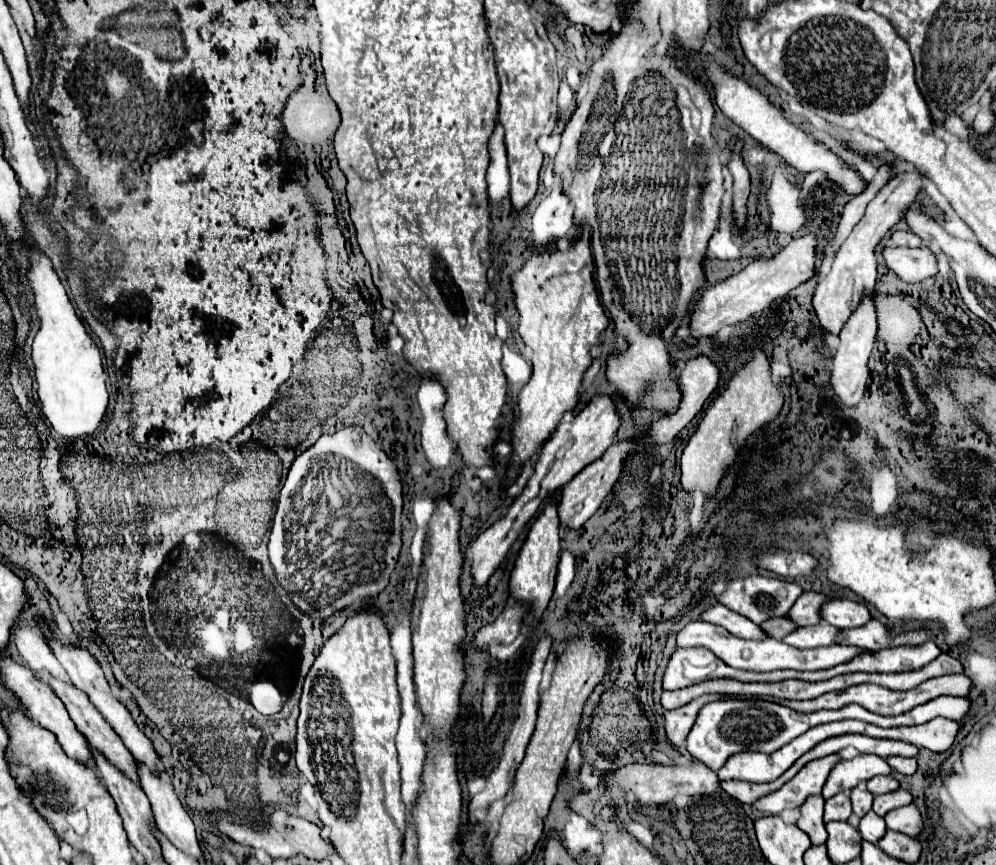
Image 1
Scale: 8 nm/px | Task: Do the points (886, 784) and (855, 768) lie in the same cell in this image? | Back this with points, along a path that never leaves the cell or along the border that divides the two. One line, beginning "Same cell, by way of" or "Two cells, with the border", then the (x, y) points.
Two cells, with the border (866, 785), (867, 782), (870, 781), (870, 779), (872, 779), (872, 777), (877, 777), (880, 775), (892, 776)

